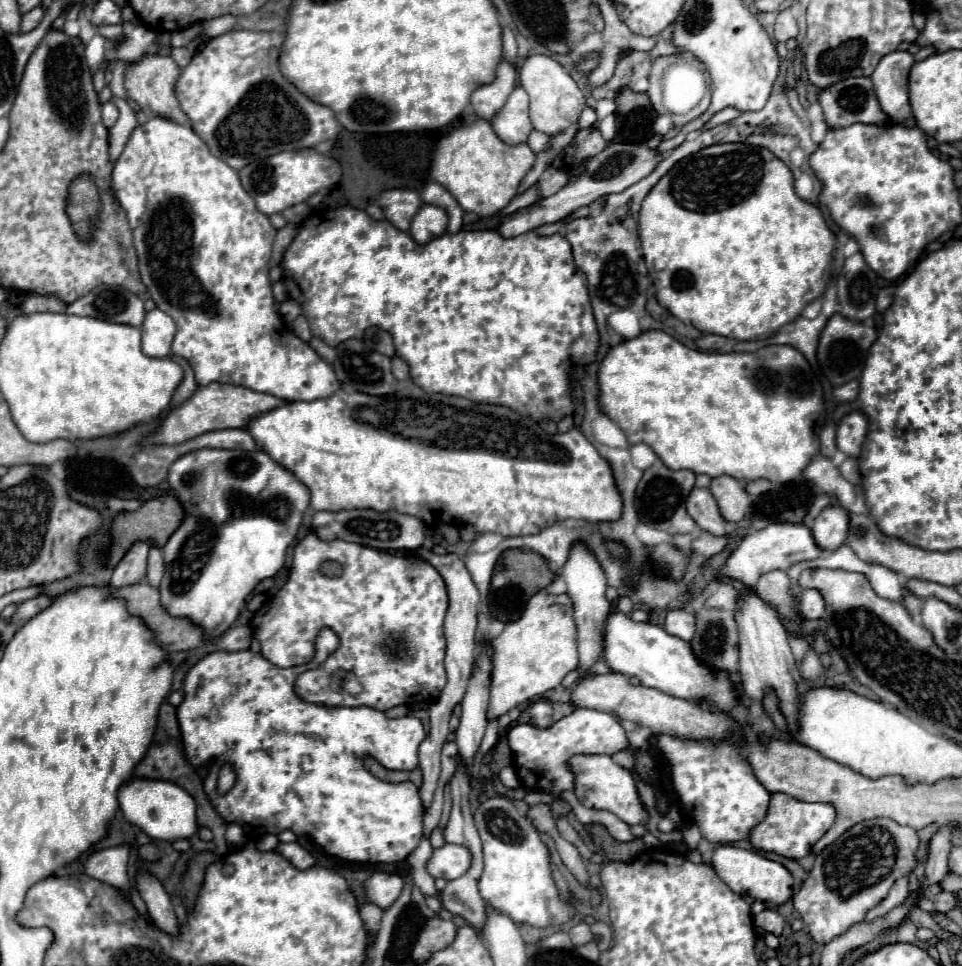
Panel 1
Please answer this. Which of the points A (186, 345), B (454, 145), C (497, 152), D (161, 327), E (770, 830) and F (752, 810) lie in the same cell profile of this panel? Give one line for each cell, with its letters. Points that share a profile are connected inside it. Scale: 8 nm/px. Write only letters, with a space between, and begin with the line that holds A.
A
B C
D
E
F

